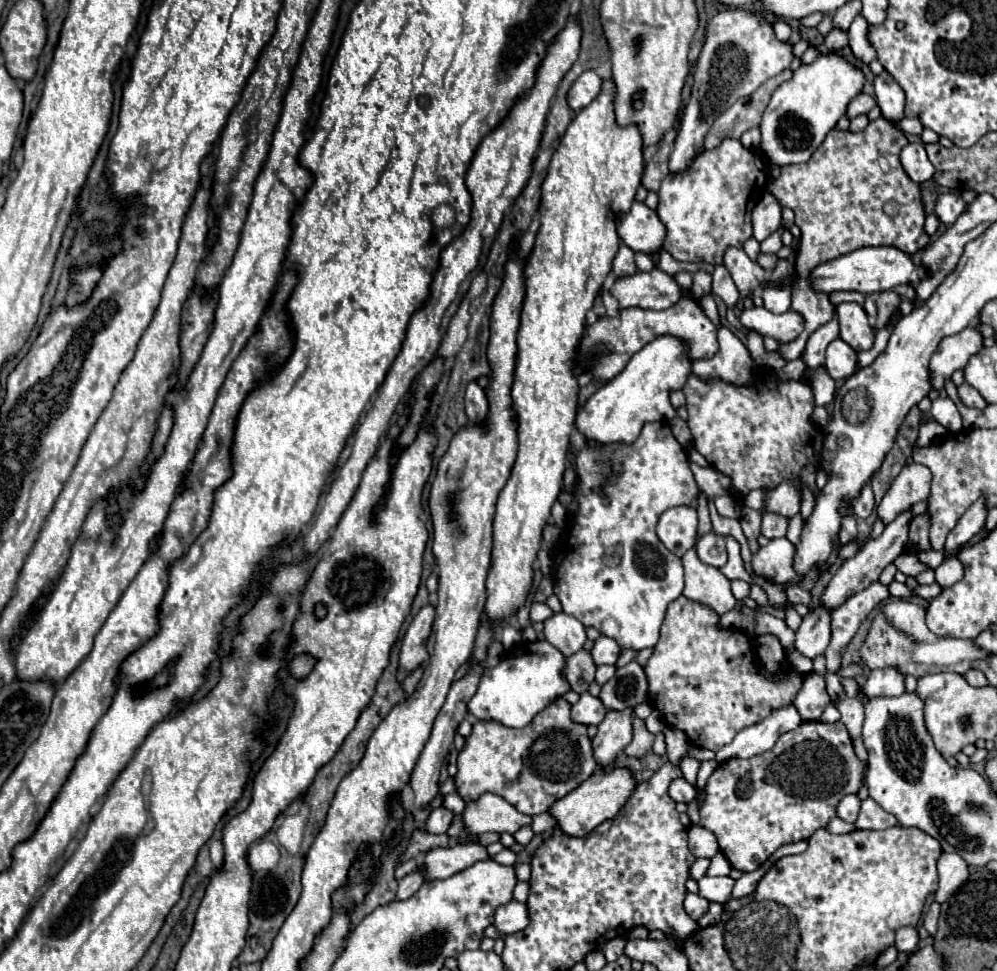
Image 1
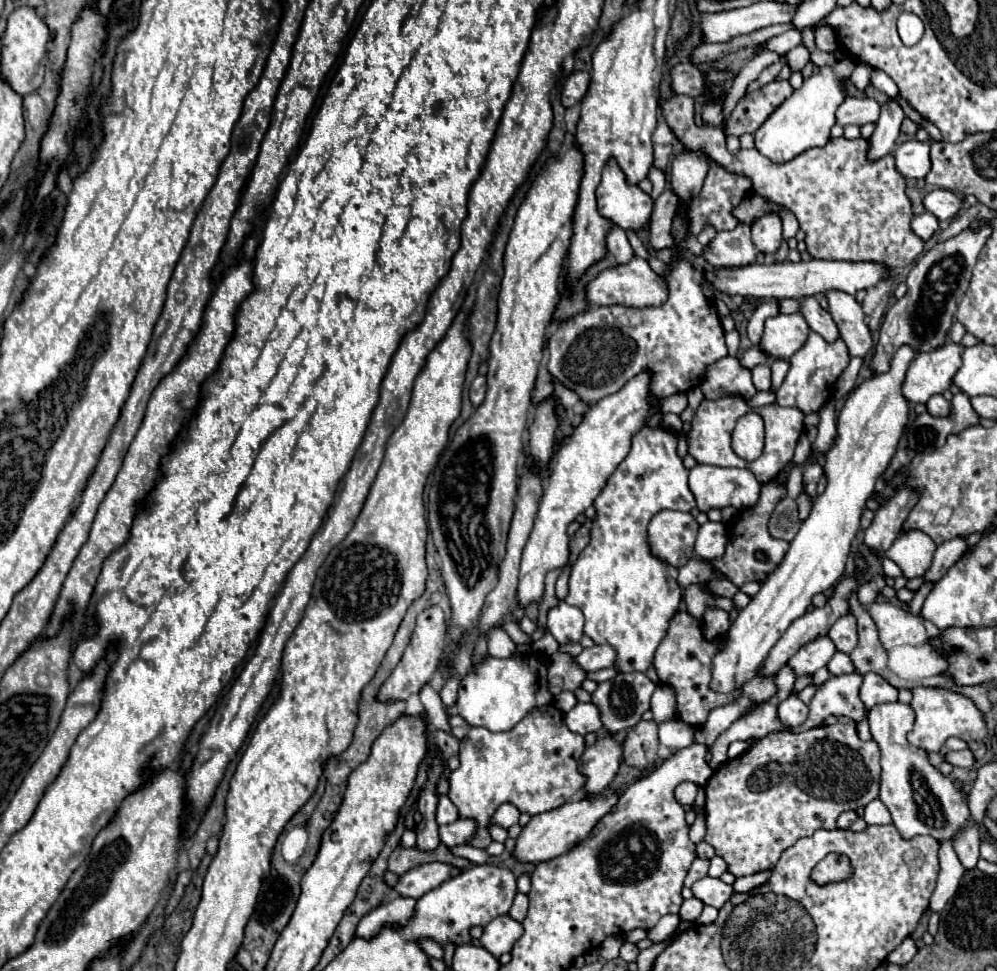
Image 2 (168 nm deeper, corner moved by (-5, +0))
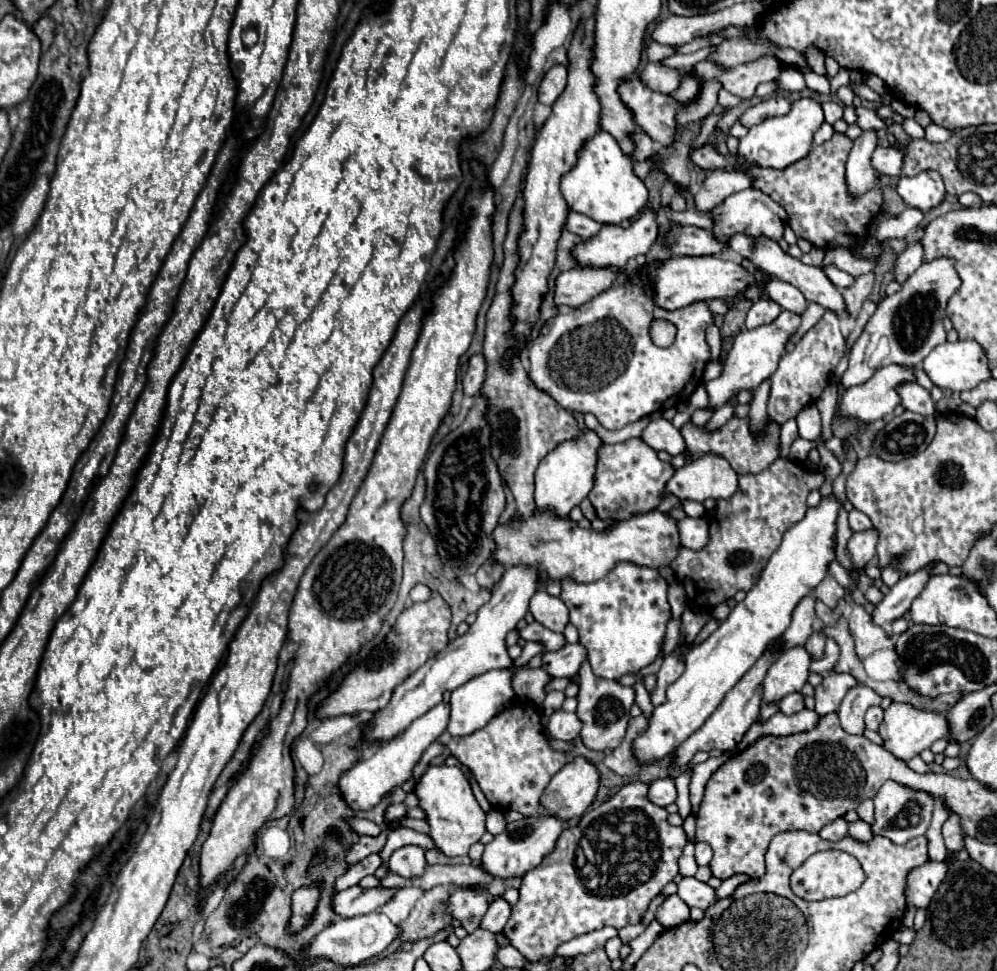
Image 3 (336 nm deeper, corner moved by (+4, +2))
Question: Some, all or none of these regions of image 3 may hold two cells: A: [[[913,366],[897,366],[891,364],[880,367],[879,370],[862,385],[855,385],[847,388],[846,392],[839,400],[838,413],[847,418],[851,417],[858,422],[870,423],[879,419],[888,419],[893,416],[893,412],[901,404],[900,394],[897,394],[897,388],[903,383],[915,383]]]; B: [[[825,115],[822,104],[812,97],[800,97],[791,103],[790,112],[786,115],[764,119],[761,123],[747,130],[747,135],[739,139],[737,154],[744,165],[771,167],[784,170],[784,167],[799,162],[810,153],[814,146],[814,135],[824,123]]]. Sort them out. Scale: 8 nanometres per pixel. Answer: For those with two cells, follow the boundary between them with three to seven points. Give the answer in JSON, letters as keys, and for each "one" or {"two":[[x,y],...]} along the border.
{"A":"one","B":"one"}

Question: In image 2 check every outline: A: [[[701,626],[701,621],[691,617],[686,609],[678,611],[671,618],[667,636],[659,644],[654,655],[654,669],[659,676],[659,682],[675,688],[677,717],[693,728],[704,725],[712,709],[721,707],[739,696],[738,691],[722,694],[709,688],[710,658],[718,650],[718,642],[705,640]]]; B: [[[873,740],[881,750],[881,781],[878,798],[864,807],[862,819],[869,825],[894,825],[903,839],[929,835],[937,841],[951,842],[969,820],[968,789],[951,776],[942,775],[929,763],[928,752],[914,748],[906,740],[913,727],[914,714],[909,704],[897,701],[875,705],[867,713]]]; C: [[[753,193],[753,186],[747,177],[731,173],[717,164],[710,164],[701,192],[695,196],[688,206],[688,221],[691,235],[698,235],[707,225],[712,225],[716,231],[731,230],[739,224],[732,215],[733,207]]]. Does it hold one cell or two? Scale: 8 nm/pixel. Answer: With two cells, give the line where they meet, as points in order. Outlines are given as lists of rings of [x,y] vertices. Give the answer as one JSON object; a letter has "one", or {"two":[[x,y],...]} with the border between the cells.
{"A":"one","B":{"two":[[877,798],[887,809],[892,823]]},"C":"one"}

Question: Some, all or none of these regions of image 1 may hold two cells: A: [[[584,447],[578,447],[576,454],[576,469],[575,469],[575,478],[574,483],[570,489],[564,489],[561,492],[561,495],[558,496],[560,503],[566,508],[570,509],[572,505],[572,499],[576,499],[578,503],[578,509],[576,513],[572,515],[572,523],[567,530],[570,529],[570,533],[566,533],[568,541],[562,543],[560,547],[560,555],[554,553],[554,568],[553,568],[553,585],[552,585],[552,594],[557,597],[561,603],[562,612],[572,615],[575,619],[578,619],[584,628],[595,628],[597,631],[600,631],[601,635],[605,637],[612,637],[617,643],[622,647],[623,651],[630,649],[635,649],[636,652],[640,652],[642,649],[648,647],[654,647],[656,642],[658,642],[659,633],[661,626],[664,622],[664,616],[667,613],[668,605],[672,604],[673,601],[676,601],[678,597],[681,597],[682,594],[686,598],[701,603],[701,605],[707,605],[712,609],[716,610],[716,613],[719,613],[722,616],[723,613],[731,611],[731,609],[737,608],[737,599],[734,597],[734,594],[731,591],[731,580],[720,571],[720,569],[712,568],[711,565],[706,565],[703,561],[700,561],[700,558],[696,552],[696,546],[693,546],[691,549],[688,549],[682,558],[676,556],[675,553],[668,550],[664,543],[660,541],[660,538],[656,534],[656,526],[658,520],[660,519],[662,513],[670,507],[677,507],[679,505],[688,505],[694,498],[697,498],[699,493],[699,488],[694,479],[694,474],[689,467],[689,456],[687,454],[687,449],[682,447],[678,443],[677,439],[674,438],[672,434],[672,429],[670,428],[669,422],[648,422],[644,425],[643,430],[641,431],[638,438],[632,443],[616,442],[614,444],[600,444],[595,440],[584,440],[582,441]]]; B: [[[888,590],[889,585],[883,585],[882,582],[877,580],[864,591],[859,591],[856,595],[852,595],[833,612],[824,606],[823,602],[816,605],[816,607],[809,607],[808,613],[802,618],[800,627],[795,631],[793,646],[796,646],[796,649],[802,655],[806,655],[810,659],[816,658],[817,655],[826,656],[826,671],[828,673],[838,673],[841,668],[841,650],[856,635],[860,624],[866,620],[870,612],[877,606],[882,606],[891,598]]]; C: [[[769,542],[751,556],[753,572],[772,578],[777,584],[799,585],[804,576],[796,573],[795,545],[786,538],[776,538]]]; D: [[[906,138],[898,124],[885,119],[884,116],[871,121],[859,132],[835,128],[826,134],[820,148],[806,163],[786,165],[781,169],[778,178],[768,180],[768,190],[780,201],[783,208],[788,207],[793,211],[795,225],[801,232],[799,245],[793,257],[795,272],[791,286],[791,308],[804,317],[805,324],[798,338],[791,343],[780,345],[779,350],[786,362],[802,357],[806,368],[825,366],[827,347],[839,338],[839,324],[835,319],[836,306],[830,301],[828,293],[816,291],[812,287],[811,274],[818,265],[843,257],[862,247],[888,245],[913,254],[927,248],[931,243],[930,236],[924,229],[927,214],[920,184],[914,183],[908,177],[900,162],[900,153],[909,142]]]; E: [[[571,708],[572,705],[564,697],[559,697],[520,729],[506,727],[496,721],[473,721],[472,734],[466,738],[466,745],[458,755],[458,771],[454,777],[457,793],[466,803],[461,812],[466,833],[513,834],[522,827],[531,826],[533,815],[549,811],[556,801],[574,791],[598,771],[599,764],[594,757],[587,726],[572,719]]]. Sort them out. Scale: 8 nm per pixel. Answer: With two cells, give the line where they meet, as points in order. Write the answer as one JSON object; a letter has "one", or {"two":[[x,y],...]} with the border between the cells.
{"A":{"two":[[681,558],[684,575],[683,593]]},"B":{"two":[[832,612],[830,640],[823,654]]},"C":"one","D":{"two":[[834,318],[822,324],[807,339],[801,356]]},"E":{"two":[[466,803],[475,799],[483,792],[489,791],[503,796],[521,812],[531,816]]}}

